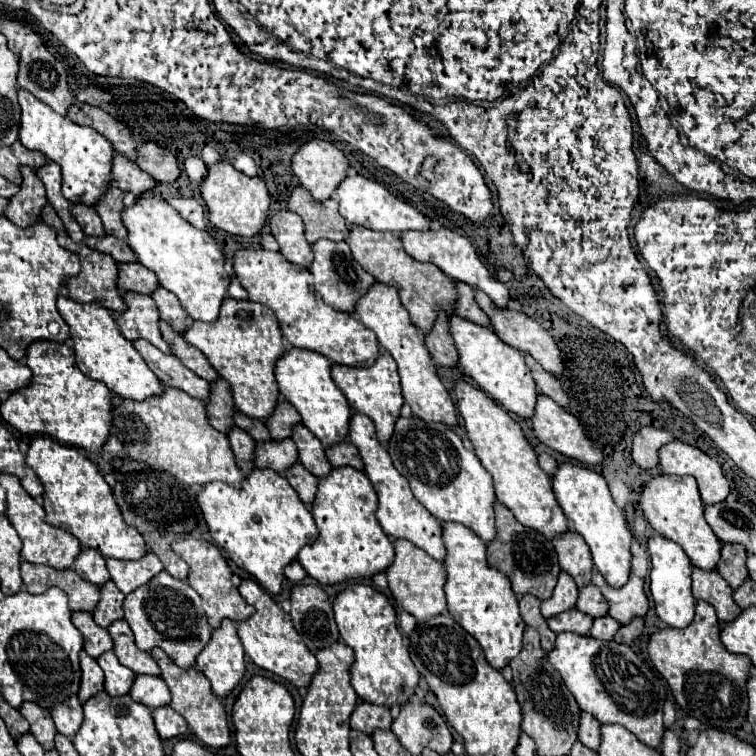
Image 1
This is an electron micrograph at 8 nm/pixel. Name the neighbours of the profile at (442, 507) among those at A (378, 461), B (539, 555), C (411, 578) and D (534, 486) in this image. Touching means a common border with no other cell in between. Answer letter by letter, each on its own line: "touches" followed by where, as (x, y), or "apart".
A: touches (410, 488)
B: touches (495, 523)
C: apart
D: touches (486, 471)

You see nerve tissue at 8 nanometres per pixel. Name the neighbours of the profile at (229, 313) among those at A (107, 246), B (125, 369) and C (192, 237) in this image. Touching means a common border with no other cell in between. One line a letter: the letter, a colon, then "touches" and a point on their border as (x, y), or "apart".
A: apart
B: apart
C: touches (217, 315)

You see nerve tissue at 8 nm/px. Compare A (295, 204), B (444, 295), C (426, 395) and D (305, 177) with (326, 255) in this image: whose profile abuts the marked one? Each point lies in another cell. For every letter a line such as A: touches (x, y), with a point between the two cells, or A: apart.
A: touches (328, 239)
B: touches (358, 262)
C: touches (363, 294)
D: apart

